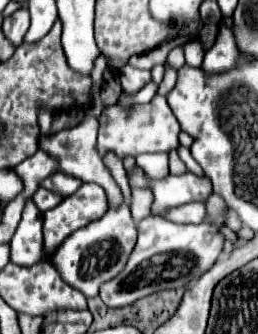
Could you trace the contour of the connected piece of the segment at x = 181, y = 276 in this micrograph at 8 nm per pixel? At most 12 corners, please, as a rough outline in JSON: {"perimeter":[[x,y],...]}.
{"perimeter":[[219,194],[201,224],[147,216],[125,270],[101,286],[123,308],[189,288],[223,250],[229,208]]}

